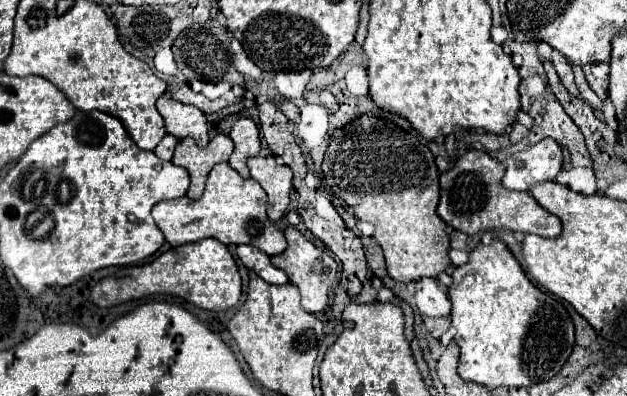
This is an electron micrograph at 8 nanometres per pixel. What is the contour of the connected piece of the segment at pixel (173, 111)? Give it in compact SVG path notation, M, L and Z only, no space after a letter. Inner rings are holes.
M165 93L157 99L157 111L165 119L165 129L169 135L177 139L191 137L199 147L205 147L209 143L207 119L197 107L179 103Z

